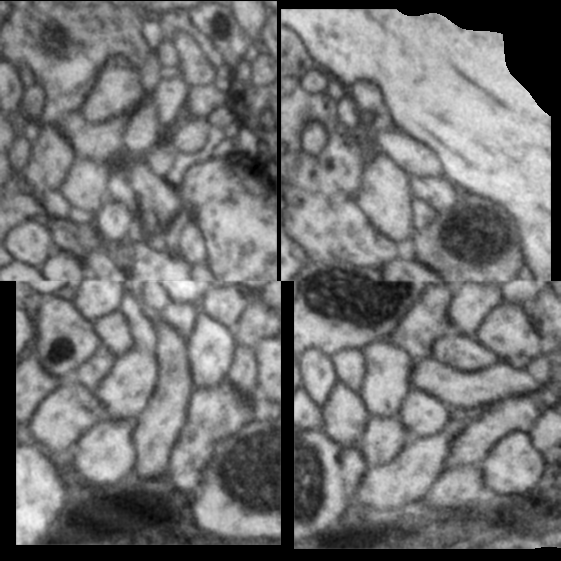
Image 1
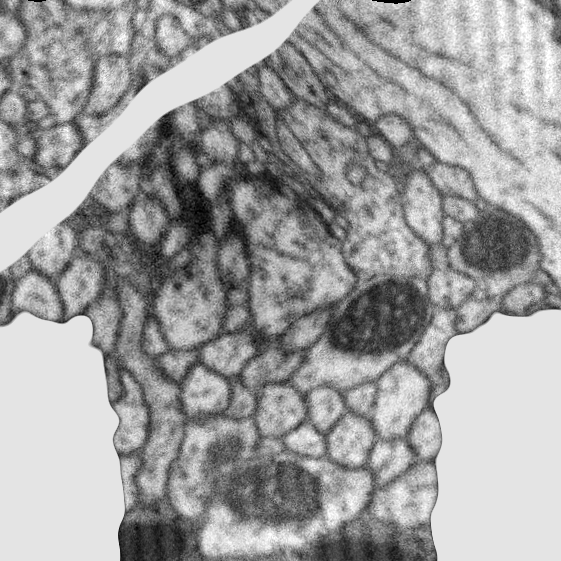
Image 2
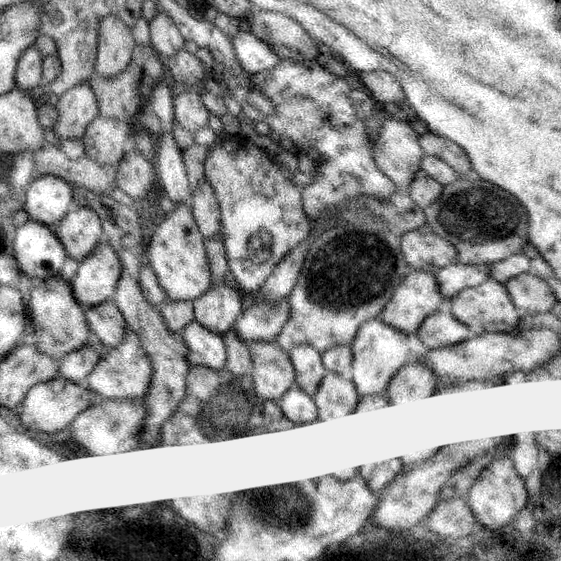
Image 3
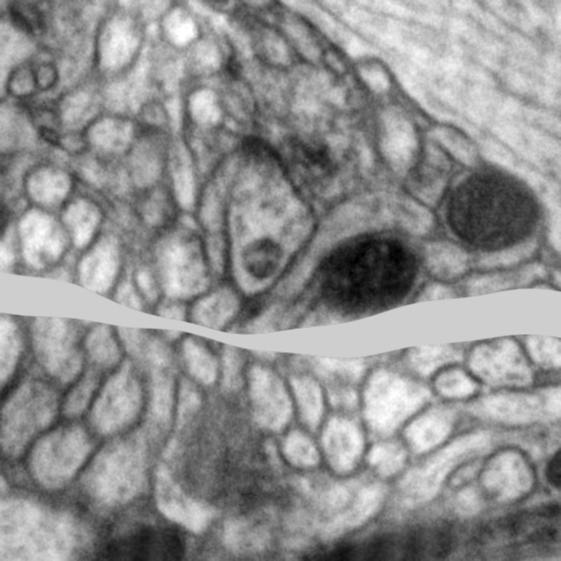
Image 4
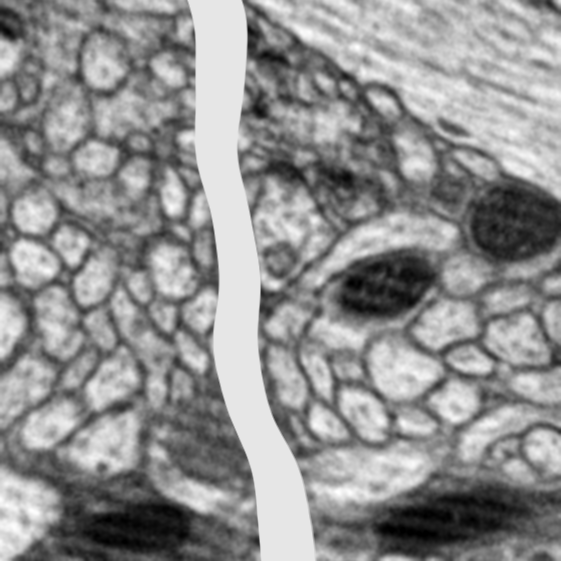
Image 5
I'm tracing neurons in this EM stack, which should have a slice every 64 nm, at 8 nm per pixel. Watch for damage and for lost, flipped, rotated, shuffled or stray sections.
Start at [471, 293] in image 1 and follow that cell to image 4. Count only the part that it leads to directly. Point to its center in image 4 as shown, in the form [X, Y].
[478, 286]

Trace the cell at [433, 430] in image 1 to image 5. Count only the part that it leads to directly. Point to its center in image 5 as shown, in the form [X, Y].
[458, 402]

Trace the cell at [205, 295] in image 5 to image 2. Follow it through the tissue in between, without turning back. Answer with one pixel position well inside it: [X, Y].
[229, 353]

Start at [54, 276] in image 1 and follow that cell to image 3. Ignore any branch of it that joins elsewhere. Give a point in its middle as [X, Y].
[79, 233]

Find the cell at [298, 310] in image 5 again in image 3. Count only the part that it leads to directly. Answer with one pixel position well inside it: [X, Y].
[266, 323]

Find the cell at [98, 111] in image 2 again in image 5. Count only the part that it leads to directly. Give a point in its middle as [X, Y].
[106, 60]

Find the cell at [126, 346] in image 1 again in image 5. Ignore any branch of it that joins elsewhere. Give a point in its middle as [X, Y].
[97, 322]

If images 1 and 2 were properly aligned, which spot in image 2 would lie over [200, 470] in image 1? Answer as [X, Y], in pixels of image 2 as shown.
[195, 501]

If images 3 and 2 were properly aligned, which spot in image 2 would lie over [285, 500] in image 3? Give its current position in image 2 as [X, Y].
[281, 483]

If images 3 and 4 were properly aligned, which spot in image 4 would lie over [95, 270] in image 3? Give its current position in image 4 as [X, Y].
[93, 268]

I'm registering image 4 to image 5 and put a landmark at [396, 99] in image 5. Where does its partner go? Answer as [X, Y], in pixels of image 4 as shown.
[386, 73]

